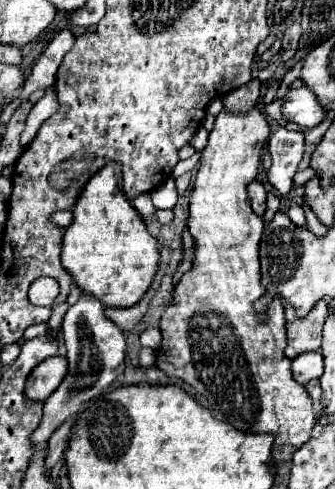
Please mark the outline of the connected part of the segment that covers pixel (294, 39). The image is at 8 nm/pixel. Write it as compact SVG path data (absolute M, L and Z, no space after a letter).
M293 23L291 29L285 31L283 39L281 39L281 47L283 47L283 55L281 55L281 61L287 63L295 51L297 51L297 45L299 45L299 37L301 37L301 25L299 23Z

